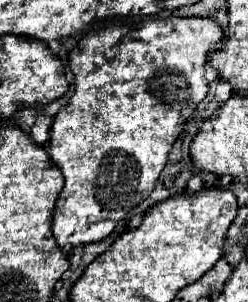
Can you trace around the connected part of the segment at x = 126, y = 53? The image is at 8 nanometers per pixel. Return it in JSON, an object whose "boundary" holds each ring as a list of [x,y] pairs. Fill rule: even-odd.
{"boundary":[[[149,18],[149,20],[141,22],[137,28],[131,28],[131,30],[125,30],[125,24],[113,24],[109,28],[91,30],[69,52],[69,66],[71,66],[71,72],[75,76],[75,94],[69,98],[67,106],[63,106],[59,110],[59,114],[55,116],[51,132],[49,132],[49,140],[43,144],[45,152],[49,154],[53,164],[63,172],[63,178],[65,178],[65,186],[59,194],[59,200],[57,200],[57,206],[55,206],[55,216],[53,216],[53,236],[55,236],[61,250],[101,242],[103,238],[107,238],[115,230],[119,220],[123,220],[139,202],[143,202],[151,194],[151,190],[157,184],[157,178],[159,178],[161,170],[167,164],[167,156],[169,156],[175,140],[179,138],[179,134],[183,130],[183,124],[191,118],[197,104],[209,92],[209,86],[207,86],[207,80],[205,80],[205,64],[207,64],[209,54],[219,50],[221,44],[223,44],[223,32],[221,32],[219,24],[209,20],[209,18],[155,18],[155,20]]]}

